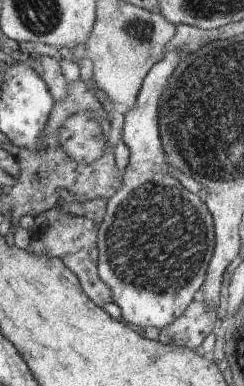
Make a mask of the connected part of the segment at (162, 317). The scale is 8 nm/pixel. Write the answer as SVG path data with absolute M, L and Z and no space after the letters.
M175 51L166 52L166 55L161 61L155 63L153 68L147 73L138 92L135 104L124 114L124 123L121 131L122 141L125 146L129 148L130 161L123 173L122 185L117 192L113 193L113 196L108 198L106 206L106 213L103 222L98 226L98 275L100 279L107 284L112 294L113 302L119 305L122 312L123 322L137 328L142 331L147 326L151 328L158 328L161 330L168 324L171 324L175 319L182 318L182 314L185 313L185 309L191 304L191 301L198 297L202 288L202 284L205 280L205 274L207 272L207 266L209 266L209 260L214 253L215 235L214 235L214 222L211 213L208 211L207 205L201 199L200 196L189 192L182 182L173 176L173 168L164 158L164 150L162 147L162 138L159 128L159 103L160 98L167 84L167 79L171 76L171 73L177 68L179 61L183 58L183 53L176 53Z

